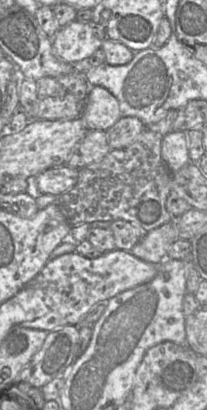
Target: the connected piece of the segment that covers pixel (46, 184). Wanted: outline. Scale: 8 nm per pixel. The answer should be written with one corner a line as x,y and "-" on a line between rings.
67,165
43,171
32,181
32,189
38,194
59,196
72,189
78,181
79,169

